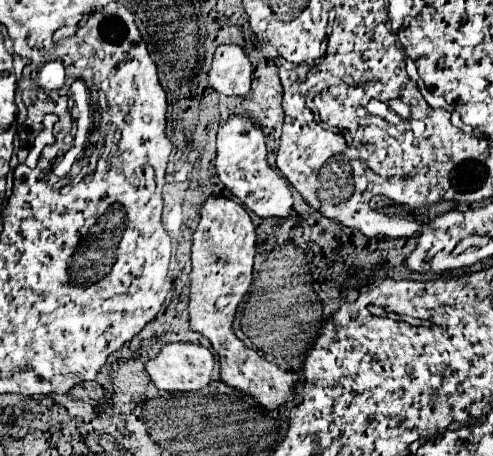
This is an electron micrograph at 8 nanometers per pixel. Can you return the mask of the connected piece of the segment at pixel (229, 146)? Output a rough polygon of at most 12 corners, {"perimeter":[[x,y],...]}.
{"perimeter":[[249,120],[219,128],[215,170],[257,216],[293,212]]}

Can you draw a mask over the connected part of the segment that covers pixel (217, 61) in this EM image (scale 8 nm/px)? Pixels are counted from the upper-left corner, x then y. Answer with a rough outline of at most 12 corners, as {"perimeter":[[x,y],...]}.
{"perimeter":[[237,44],[217,46],[207,84],[247,96],[251,62]]}

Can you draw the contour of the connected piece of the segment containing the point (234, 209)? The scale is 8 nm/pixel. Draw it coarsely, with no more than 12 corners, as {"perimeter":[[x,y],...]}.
{"perimeter":[[209,196],[193,232],[189,328],[221,378],[271,410],[297,374],[247,348],[233,318],[253,272],[255,226]]}

